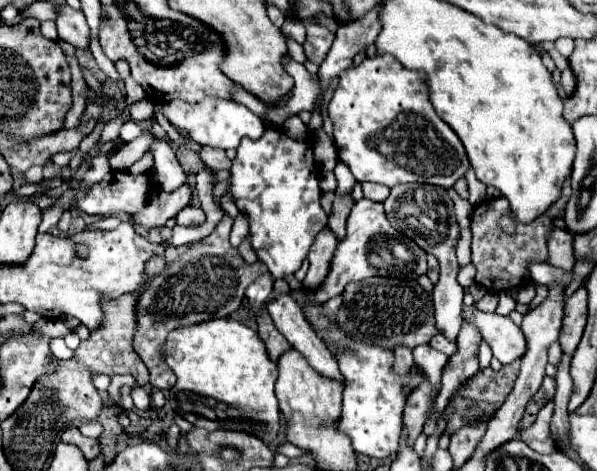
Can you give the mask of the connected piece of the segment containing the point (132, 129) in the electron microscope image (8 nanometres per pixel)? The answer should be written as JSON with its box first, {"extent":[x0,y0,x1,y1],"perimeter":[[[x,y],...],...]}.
{"extent":[121,122,143,142],"perimeter":[[[125,122],[123,126],[121,126],[121,140],[123,142],[131,142],[131,140],[135,140],[137,136],[141,136],[143,134],[143,124],[135,124],[135,122]]]}

